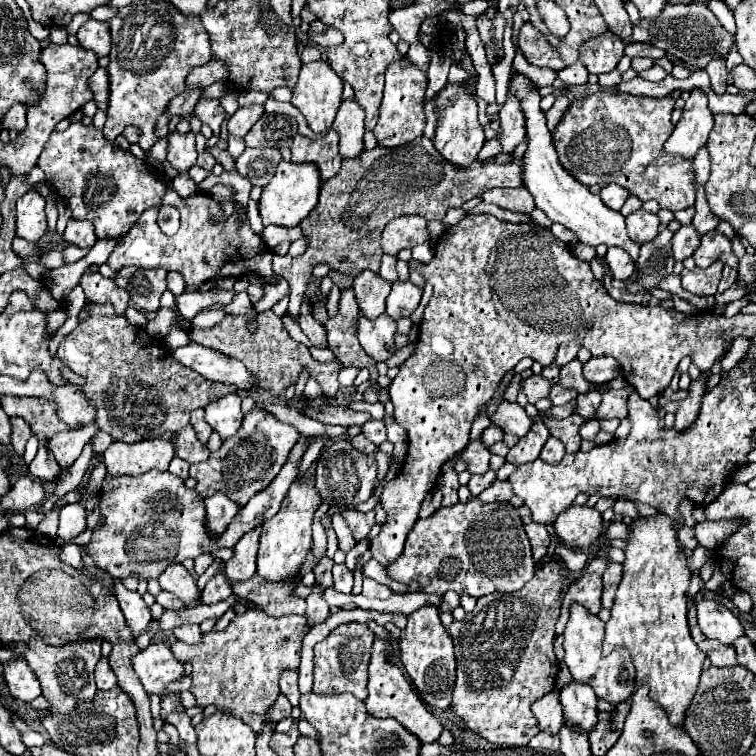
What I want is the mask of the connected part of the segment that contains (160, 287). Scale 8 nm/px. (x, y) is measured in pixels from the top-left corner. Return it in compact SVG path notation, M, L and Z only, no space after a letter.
M121 267L115 275L117 287L129 291L133 305L139 311L157 311L159 299L167 289L165 269L143 269L143 267Z

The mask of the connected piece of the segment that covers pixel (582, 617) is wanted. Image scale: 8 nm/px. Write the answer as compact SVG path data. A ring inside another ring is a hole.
M571 603L569 609L569 621L563 631L563 649L565 649L565 663L573 675L573 679L581 683L589 683L597 697L607 699L611 705L617 705L621 701L627 701L627 697L633 693L633 663L627 651L613 651L609 655L603 653L601 643L603 643L603 633L605 633L605 623L599 619L599 615L589 615L585 607L579 603ZM627 667L629 669L629 685L619 683L619 669Z

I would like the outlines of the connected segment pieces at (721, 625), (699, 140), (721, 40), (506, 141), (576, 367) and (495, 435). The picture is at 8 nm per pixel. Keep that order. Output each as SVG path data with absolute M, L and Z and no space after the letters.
M703 599L695 607L697 607L697 621L705 637L717 639L725 645L731 645L735 639L745 637L745 629L741 621L725 605Z
M699 89L691 91L683 115L675 125L675 131L665 141L665 151L669 155L681 155L683 159L693 159L695 153L707 143L713 129L713 113L707 109L707 95Z
M691 3L691 5L667 5L657 19L641 19L639 25L633 27L631 41L651 43L655 47L665 49L669 57L683 61L689 67L705 69L705 65L713 55L727 57L727 51L733 47L735 39L719 25L719 21L707 9L707 5Z
M507 95L503 109L499 111L499 133L495 137L503 153L511 153L525 139L525 117L513 95Z
M573 359L573 361L567 363L567 365L563 365L563 367L561 367L561 373L559 373L559 383L567 385L567 387L579 391L579 393L589 393L589 391L593 389L593 385L583 379L581 367L583 367L583 365L581 365L577 359Z
M489 425L483 433L481 433L481 443L485 445L485 447L491 447L493 443L497 443L497 441L501 441L503 439L503 431L499 429L499 427L493 427L493 425Z

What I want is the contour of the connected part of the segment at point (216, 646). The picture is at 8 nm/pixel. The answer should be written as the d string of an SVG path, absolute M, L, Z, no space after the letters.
M247 609L223 631L205 633L199 645L177 641L171 645L171 651L179 661L189 661L193 665L193 685L189 691L195 695L197 705L215 705L221 711L229 711L259 733L265 711L279 695L279 675L285 669L299 667L299 649L305 633L305 615L285 615L281 619L273 619L263 611Z

